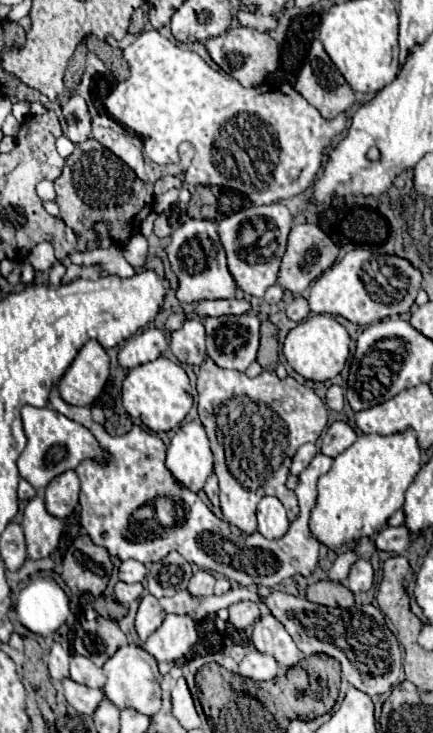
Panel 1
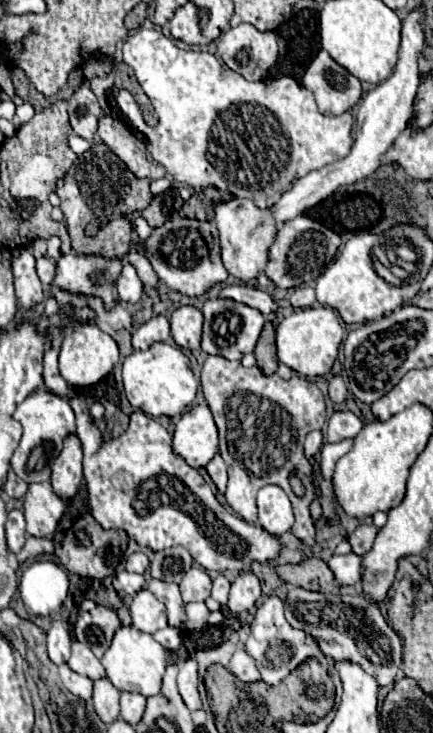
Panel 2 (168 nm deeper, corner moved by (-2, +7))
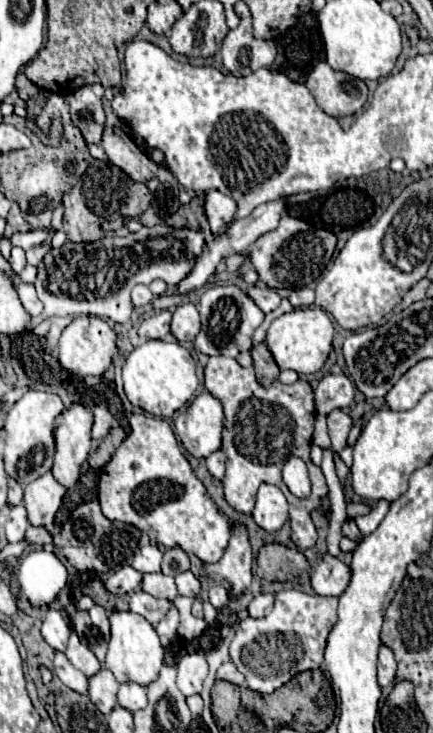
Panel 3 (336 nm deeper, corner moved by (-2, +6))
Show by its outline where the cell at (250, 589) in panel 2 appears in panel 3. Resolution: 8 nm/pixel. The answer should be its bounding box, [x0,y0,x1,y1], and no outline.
[202,521,252,597]

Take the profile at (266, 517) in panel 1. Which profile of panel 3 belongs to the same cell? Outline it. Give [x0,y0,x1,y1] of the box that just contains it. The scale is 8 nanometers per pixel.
[252,485,288,531]

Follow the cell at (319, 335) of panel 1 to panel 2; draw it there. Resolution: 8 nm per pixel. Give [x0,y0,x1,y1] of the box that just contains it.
[276,306,344,376]

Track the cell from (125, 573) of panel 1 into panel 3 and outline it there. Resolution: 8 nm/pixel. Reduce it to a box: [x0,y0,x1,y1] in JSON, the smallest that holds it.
[132,545,162,573]

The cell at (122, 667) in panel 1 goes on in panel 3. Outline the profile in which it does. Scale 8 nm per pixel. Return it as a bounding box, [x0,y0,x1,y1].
[104,611,164,685]

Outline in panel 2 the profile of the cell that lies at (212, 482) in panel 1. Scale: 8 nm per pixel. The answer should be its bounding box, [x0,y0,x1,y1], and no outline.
[206,454,226,494]

